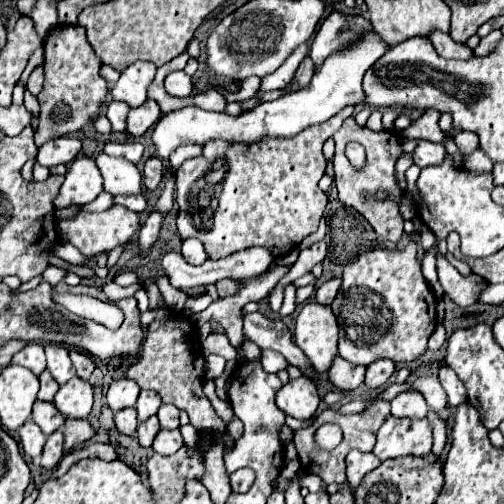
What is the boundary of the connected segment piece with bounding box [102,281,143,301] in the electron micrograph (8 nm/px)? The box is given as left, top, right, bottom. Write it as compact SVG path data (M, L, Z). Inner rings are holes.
M111 281L105 284L102 288L107 297L113 301L118 301L122 298L133 297L137 290L143 288L139 283L133 284L128 287L122 287Z

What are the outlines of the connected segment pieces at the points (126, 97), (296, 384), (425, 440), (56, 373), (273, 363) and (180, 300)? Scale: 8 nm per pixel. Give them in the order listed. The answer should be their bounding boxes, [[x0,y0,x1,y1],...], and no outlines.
[[110,62,156,108],[276,378,320,420],[374,418,432,460],[46,344,76,386],[262,350,290,372],[156,276,190,312]]

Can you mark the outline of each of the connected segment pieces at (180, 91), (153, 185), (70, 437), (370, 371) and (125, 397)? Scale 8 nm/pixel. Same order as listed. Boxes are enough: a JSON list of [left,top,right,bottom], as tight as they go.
[[164,70,192,96],[142,156,162,190],[64,420,94,452],[364,358,394,390],[106,380,140,412]]

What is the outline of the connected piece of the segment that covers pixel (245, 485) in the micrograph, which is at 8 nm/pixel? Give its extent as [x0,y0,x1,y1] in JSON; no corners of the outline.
[230,468,254,492]

